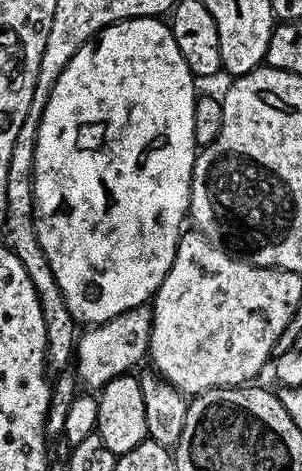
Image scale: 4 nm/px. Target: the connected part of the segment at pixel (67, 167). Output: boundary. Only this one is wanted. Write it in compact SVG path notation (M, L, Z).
M153 17L151 19L123 19L120 23L115 23L102 31L96 32L87 43L84 43L79 49L78 53L74 53L74 57L70 57L70 61L66 65L66 69L62 69L62 73L58 77L58 81L54 81L54 89L50 93L50 97L46 101L46 109L40 118L38 125L38 137L36 138L36 148L34 149L34 165L32 166L32 188L34 189L34 214L36 216L36 236L42 245L42 253L46 257L46 261L50 265L50 269L54 273L54 281L58 281L58 289L65 299L65 305L72 314L73 319L77 324L88 323L84 325L103 325L117 318L119 315L125 315L128 311L134 309L136 306L147 304L153 298L156 291L163 283L168 271L171 269L172 262L175 259L176 247L179 245L181 239L182 228L184 226L184 219L186 223L186 216L190 211L190 200L192 197L192 170L196 164L196 157L198 148L196 145L196 138L194 137L194 109L196 108L196 100L198 98L198 90L191 83L191 78L183 79L186 75L186 68L183 62L176 61L172 67L172 59L174 55L171 50L160 52L156 51L160 47L160 39L154 32L159 29L161 20Z

